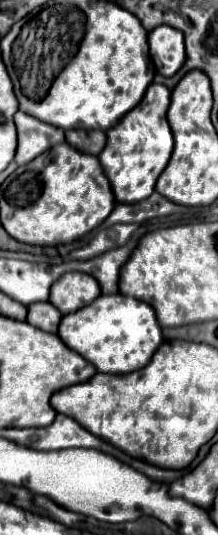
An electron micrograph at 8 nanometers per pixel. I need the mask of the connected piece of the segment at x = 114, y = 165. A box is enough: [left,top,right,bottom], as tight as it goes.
[98,83,172,203]

